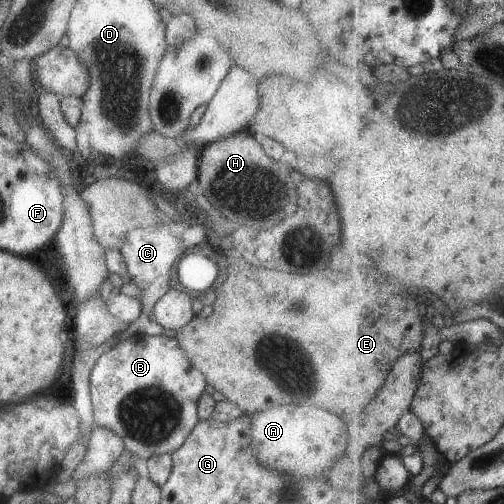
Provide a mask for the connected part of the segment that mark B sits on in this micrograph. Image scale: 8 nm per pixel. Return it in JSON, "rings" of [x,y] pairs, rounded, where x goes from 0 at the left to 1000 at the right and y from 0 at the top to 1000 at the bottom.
{"rings":[[[274,659],[238,675],[212,698],[194,698],[177,744],[177,778],[185,810],[185,843],[212,849],[244,875],[246,893],[294,911],[298,905],[341,901],[367,877],[379,851],[393,839],[391,796],[407,778],[407,750],[383,730],[351,675],[327,665],[288,665]]]}

